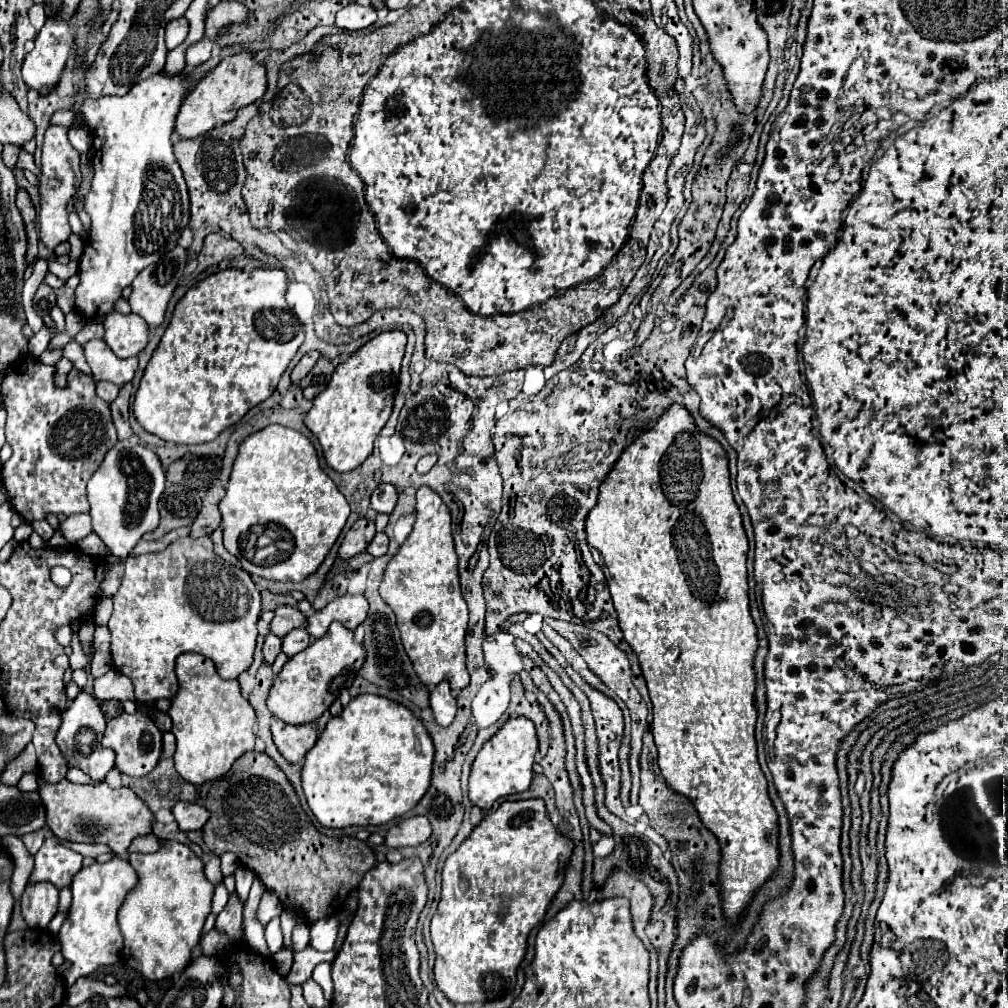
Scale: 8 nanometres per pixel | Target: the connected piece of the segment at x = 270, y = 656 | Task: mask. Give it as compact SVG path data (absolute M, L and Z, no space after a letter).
M266 634L266 640L264 640L264 660L268 662L268 664L272 664L274 660L276 660L276 656L280 654L280 638L276 636L276 634Z

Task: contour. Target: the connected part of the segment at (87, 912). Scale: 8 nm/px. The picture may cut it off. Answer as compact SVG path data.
M118 856L112 858L110 862L104 862L104 864L96 862L76 872L70 886L72 906L58 932L58 938L62 944L60 952L70 962L70 968L62 974L68 986L72 986L80 976L90 976L100 966L110 966L118 962L122 952L122 934L116 924L116 914L126 894L136 886L136 882L138 878L134 868Z

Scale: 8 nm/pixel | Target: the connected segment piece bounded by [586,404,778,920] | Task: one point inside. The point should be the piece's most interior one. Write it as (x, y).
(666, 531)

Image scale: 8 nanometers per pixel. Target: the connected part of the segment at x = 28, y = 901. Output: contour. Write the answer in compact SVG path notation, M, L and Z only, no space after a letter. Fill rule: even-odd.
M38 882L24 890L22 916L30 928L46 928L58 910L58 890L50 882Z

